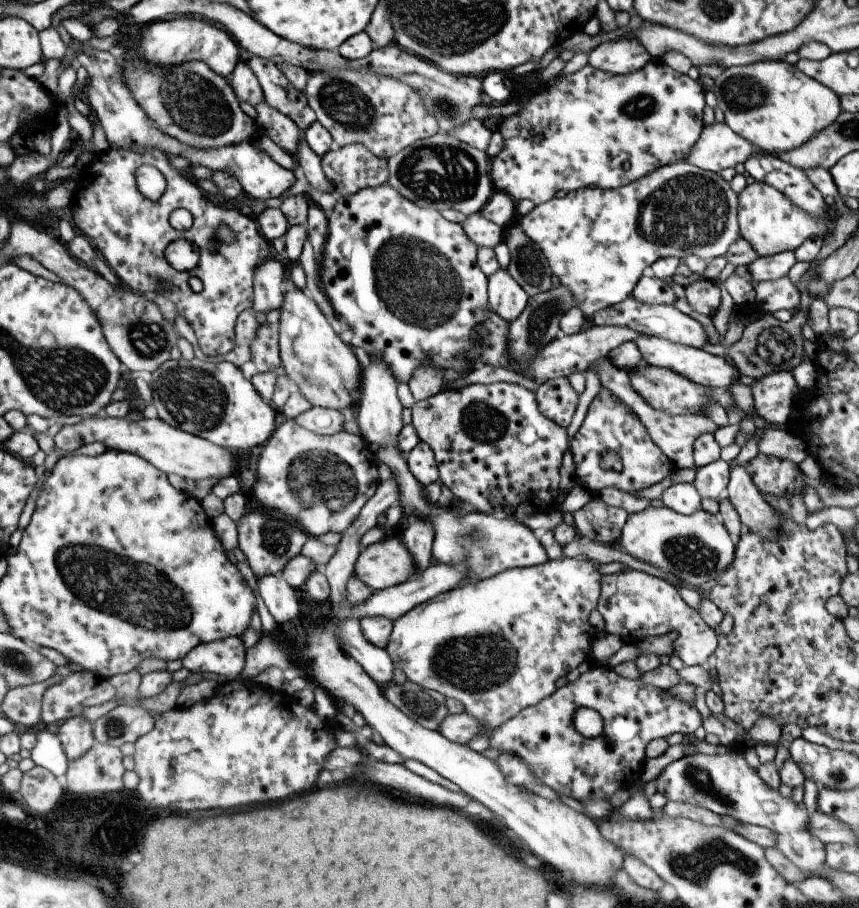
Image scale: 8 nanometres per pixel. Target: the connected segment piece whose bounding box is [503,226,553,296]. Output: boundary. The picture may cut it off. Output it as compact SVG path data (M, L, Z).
M512 228L503 240L507 244L511 261L507 271L520 284L528 296L548 292L552 288L552 271L544 252L530 240L522 228Z

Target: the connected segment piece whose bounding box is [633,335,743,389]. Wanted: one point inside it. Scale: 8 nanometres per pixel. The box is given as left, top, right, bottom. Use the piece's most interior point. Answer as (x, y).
(699, 366)

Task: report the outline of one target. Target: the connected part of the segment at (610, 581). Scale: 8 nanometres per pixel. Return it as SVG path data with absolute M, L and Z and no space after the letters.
M629 567L604 575L600 584L600 600L596 610L604 619L608 634L637 642L646 637L670 637L671 633L676 633L676 640L672 644L674 655L682 660L684 666L705 666L706 660L715 652L718 640L715 629L710 628L700 613L686 604L678 592L678 585Z

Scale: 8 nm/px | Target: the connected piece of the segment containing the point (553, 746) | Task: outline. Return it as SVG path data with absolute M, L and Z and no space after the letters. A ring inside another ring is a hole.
M593 665L589 671L581 674L578 680L570 681L566 686L556 689L552 696L542 700L540 704L527 706L520 714L496 728L488 746L492 750L498 750L498 754L508 753L521 759L544 785L562 796L568 796L578 802L586 798L610 800L618 789L629 789L642 781L648 759L646 747L652 740L666 739L676 732L693 735L700 726L703 726L703 720L695 704L682 702L670 692L644 684L638 679L623 678L610 666ZM578 708L592 708L602 716L604 730L600 736L584 738L574 728L574 714Z

